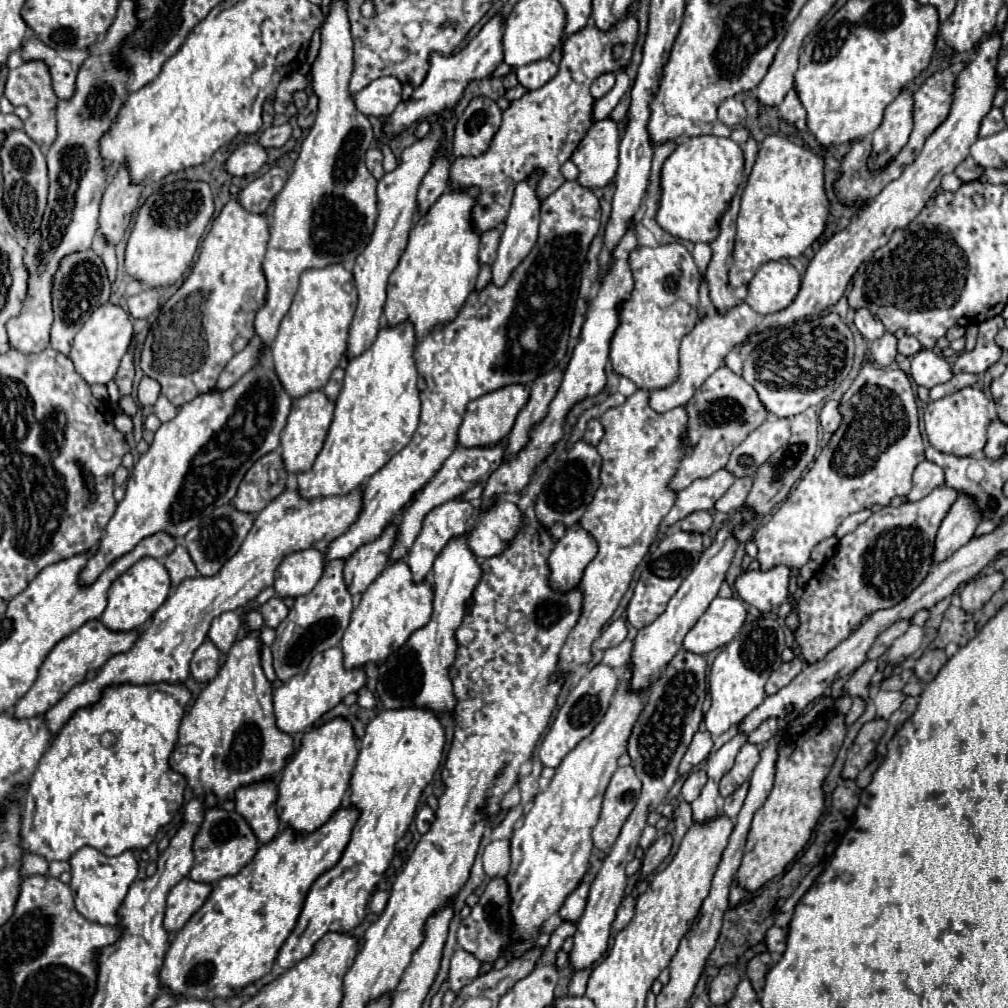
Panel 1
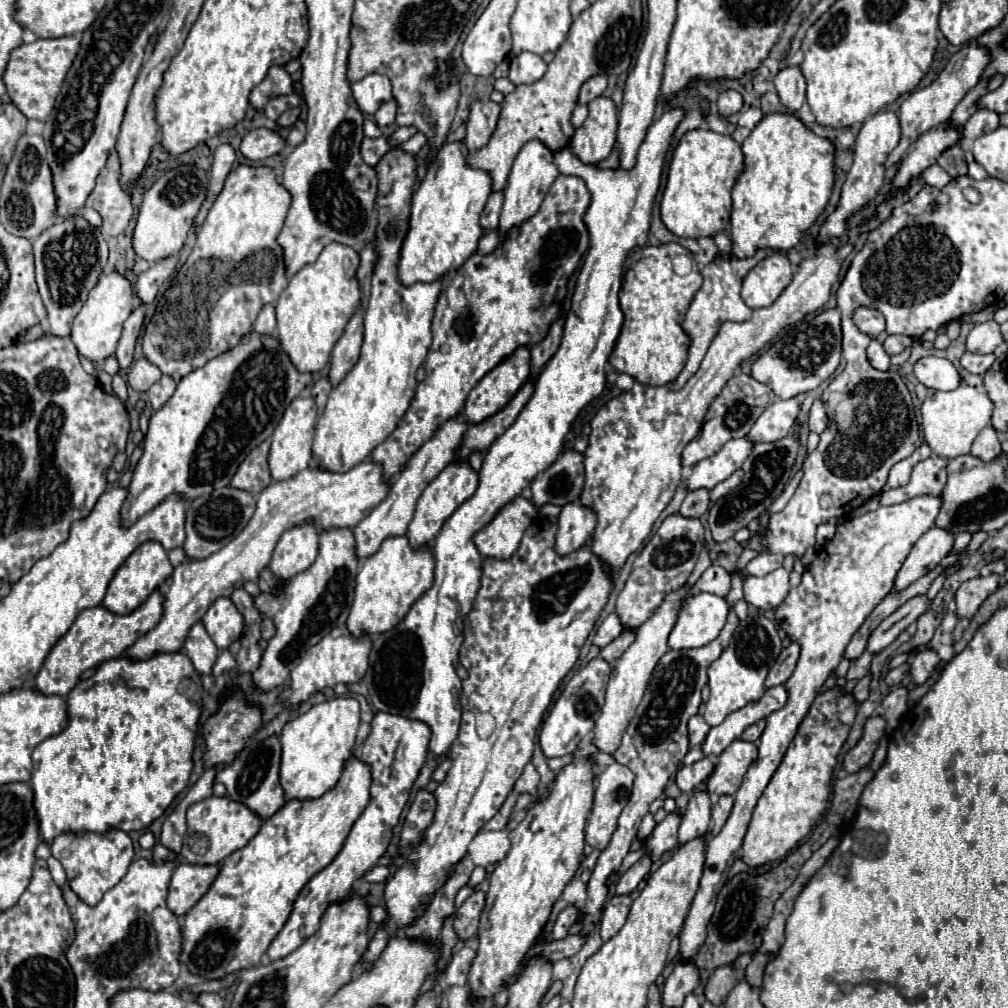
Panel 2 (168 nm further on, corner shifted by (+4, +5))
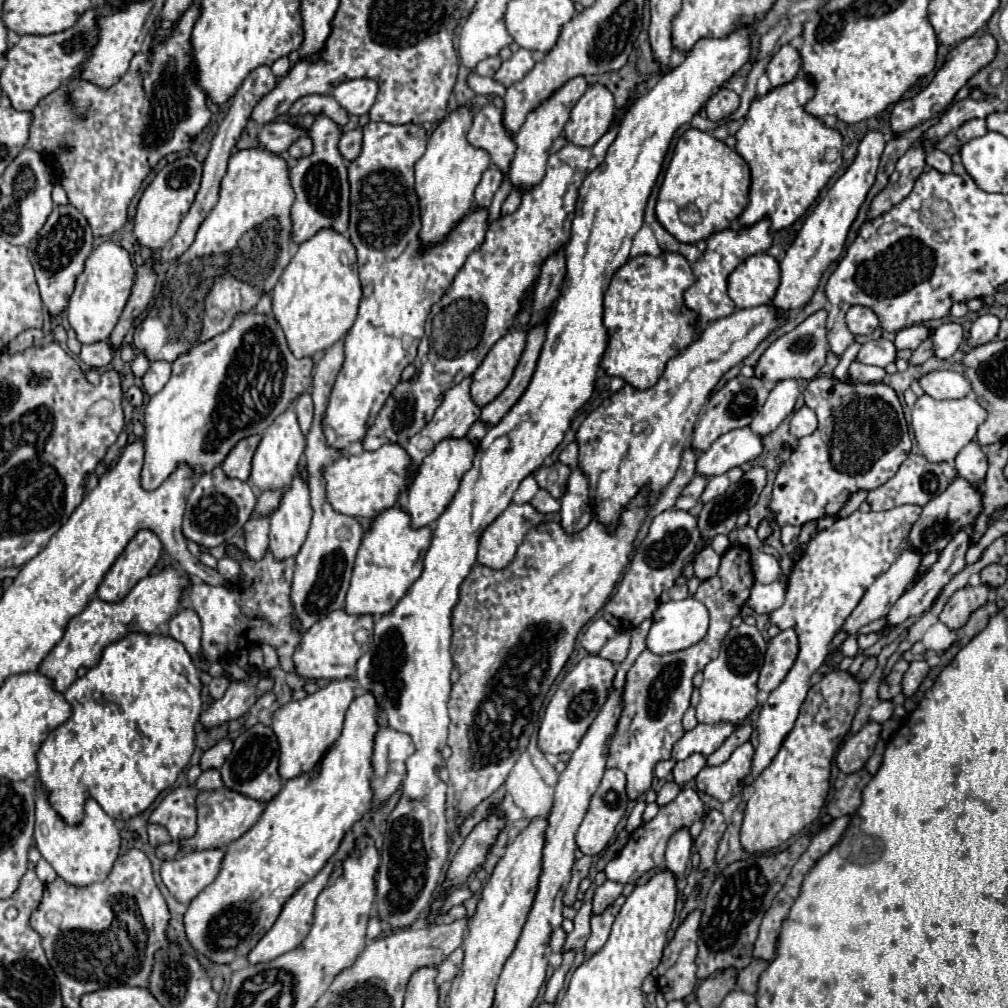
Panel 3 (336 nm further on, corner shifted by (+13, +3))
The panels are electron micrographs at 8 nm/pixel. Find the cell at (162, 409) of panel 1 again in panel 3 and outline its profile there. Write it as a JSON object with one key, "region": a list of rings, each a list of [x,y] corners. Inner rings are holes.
{"region":[[[167,361],[151,363],[149,371],[143,377],[143,393],[149,397],[159,393],[165,387],[165,383],[169,381],[169,375],[171,375],[171,365]]]}

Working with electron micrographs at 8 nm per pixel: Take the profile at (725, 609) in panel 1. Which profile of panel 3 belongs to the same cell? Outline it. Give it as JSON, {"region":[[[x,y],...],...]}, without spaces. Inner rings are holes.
{"region":[[[687,597],[683,601],[661,603],[655,611],[653,627],[647,635],[647,649],[651,649],[655,655],[667,655],[667,653],[687,649],[705,637],[707,627],[709,627],[709,611],[695,597]]]}

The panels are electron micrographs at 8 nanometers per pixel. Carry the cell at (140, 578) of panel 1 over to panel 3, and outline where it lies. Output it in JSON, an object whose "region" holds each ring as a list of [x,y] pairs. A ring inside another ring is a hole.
{"region":[[[139,531],[107,571],[97,589],[97,597],[107,603],[123,601],[127,593],[151,573],[161,557],[161,549],[163,545],[155,533]]]}

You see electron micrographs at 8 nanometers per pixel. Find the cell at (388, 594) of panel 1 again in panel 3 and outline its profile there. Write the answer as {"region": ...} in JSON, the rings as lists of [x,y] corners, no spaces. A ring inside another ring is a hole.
{"region":[[[389,507],[377,515],[371,531],[363,537],[357,551],[351,587],[345,601],[345,613],[349,615],[373,615],[381,617],[397,605],[397,601],[409,591],[413,581],[421,575],[423,557],[431,543],[431,529],[413,529],[409,515],[399,507]]]}

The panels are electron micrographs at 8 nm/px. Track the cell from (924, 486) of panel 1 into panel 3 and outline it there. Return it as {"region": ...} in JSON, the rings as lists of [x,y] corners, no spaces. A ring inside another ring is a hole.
{"region":[[[909,455],[903,461],[903,465],[899,467],[899,471],[885,485],[869,491],[867,503],[871,505],[873,511],[887,511],[887,509],[893,509],[893,507],[899,507],[905,503],[923,507],[929,499],[943,493],[955,475],[957,475],[957,471],[949,463],[931,463],[923,455]]]}

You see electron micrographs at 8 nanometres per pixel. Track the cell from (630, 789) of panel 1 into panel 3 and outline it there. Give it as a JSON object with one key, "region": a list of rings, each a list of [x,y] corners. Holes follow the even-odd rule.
{"region":[[[607,769],[605,775],[603,775],[603,779],[601,779],[601,783],[599,783],[599,787],[597,787],[597,791],[595,791],[595,795],[591,797],[589,811],[587,811],[583,823],[581,823],[581,827],[579,827],[579,831],[577,831],[577,837],[575,837],[577,847],[579,847],[585,855],[597,855],[597,853],[601,853],[601,851],[607,847],[609,839],[613,837],[615,827],[617,827],[617,823],[621,821],[621,817],[625,815],[625,811],[627,811],[625,775],[623,775],[619,769]]]}

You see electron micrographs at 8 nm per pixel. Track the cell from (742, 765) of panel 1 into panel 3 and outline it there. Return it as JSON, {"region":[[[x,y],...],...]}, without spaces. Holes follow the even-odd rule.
{"region":[[[743,743],[741,747],[737,747],[733,751],[729,761],[721,763],[717,767],[705,765],[701,769],[701,773],[695,777],[697,791],[715,797],[721,803],[729,801],[731,797],[739,795],[739,791],[741,791],[739,779],[749,775],[751,759],[753,759],[753,745]]]}

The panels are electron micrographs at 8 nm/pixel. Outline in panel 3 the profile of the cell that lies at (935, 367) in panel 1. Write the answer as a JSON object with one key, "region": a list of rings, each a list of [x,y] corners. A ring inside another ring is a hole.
{"region":[[[937,369],[919,379],[921,389],[933,399],[961,399],[971,391],[969,381],[955,371]]]}

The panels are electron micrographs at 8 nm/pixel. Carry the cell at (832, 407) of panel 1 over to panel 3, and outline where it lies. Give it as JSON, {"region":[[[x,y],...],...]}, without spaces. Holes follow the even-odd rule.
{"region":[[[803,405],[791,419],[791,433],[797,439],[801,439],[805,435],[811,435],[815,429],[817,429],[817,415],[807,405]]]}

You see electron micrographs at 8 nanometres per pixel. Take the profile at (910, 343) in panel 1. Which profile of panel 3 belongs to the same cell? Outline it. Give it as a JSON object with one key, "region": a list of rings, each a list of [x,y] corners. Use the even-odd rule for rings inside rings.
{"region":[[[879,337],[879,339],[871,339],[867,341],[859,355],[857,355],[857,361],[865,363],[865,365],[877,365],[877,367],[885,367],[889,363],[895,361],[895,355],[897,355],[897,347],[891,339],[885,339],[885,337]]]}

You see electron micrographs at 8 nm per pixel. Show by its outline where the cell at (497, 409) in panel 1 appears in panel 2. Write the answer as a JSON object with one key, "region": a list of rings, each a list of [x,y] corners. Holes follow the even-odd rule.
{"region":[[[524,345],[524,347],[518,347],[512,355],[508,355],[502,363],[498,363],[490,373],[486,373],[478,381],[478,385],[470,391],[466,399],[464,417],[470,423],[480,423],[482,419],[488,419],[490,415],[498,413],[516,395],[516,391],[528,381],[528,375],[530,375],[530,349]]]}

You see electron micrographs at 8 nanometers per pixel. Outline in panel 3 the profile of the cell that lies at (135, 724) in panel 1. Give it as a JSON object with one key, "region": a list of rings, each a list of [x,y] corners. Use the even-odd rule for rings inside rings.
{"region":[[[129,633],[121,641],[111,643],[103,651],[101,661],[95,667],[91,667],[83,677],[79,677],[63,695],[65,695],[67,703],[71,705],[71,717],[61,727],[57,727],[53,733],[49,733],[49,737],[41,743],[35,757],[37,757],[37,781],[45,789],[51,807],[57,811],[57,815],[65,823],[79,825],[83,821],[83,805],[85,805],[87,799],[95,799],[111,819],[129,821],[129,819],[141,815],[157,799],[157,795],[161,791],[169,789],[177,781],[177,775],[189,763],[189,759],[193,755],[193,749],[195,749],[195,723],[199,721],[203,703],[201,703],[201,681],[199,681],[199,675],[197,675],[197,667],[195,667],[193,659],[189,657],[189,653],[185,651],[185,647],[179,641],[175,641],[171,637],[163,637],[163,635]]]}

